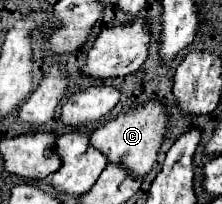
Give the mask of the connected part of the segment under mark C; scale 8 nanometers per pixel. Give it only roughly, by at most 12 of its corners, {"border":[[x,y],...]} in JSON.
{"border":[[163,100],[105,120],[91,136],[109,162],[145,176],[169,124]]}

